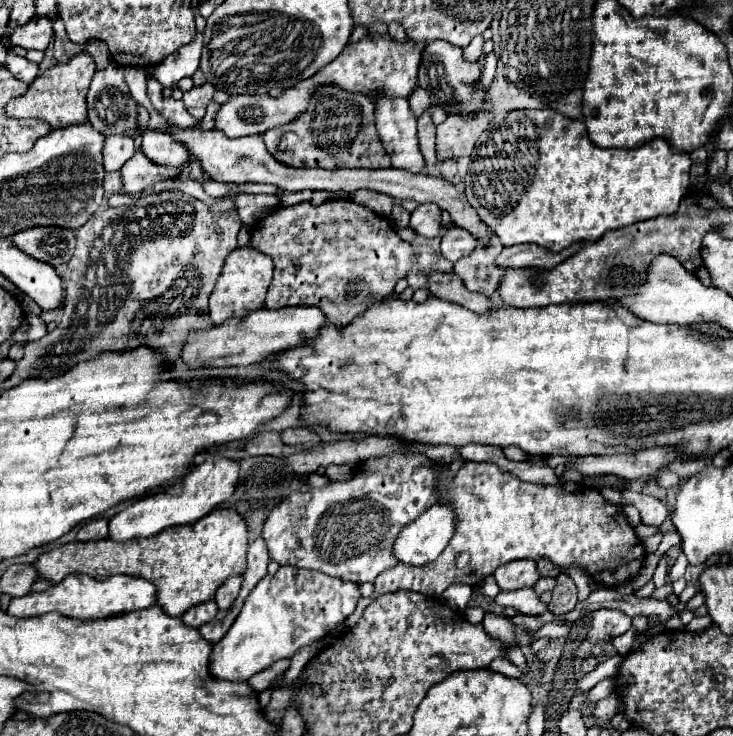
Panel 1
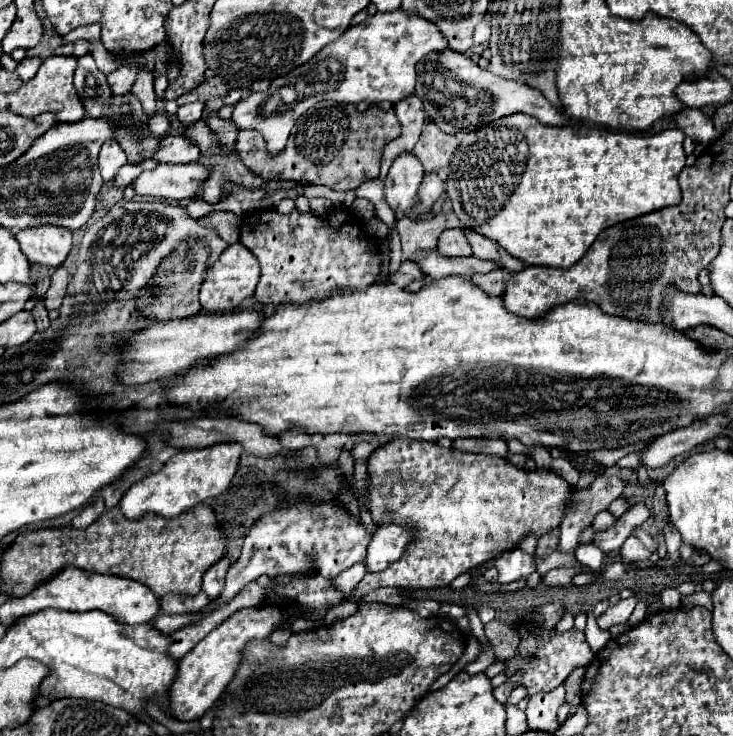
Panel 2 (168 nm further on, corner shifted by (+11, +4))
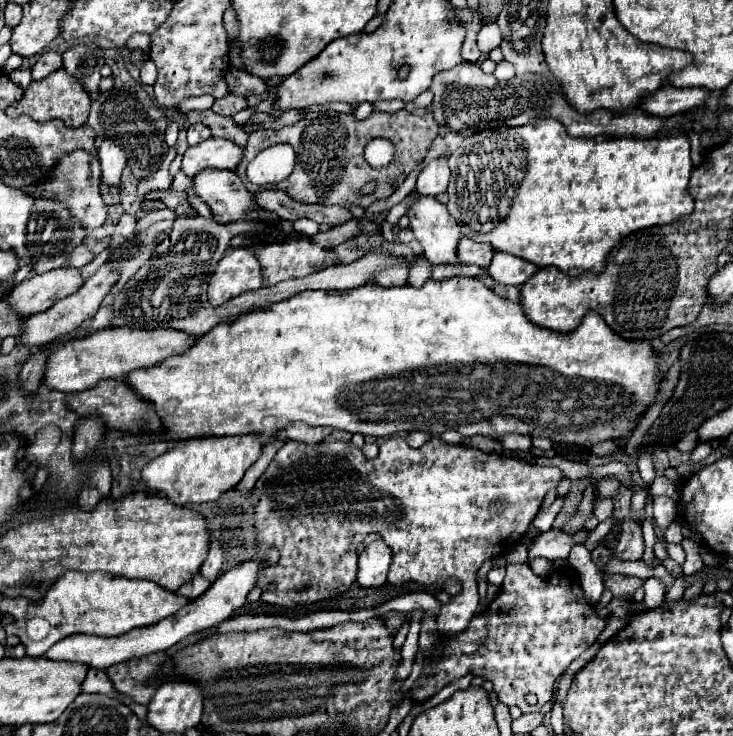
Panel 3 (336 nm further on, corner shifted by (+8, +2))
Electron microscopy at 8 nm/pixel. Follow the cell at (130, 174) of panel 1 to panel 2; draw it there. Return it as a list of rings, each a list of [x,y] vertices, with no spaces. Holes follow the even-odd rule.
[[[199,162],[189,164],[157,164],[153,170],[143,170],[133,182],[133,190],[143,196],[163,200],[183,200],[195,196],[199,184],[207,178],[207,168]]]

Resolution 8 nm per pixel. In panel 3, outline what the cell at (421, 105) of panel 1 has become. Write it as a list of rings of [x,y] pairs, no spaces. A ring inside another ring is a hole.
[[[383,138],[371,140],[366,146],[366,162],[372,168],[384,168],[394,156],[392,142]]]

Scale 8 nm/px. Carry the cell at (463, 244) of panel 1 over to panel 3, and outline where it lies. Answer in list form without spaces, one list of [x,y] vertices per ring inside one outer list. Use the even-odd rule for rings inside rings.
[[[460,238],[458,258],[462,264],[476,264],[480,268],[488,268],[494,256],[494,248],[490,244],[478,244],[470,238]]]

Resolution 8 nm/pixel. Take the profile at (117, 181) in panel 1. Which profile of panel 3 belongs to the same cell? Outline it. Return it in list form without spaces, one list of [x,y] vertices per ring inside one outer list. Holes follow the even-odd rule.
[[[170,148],[170,152],[168,152],[164,157],[164,160],[162,160],[160,168],[149,176],[147,180],[142,180],[142,182],[140,182],[140,192],[142,192],[142,194],[146,194],[146,192],[152,190],[152,188],[170,190],[174,178],[170,176],[169,166],[174,158],[176,158],[176,148]]]

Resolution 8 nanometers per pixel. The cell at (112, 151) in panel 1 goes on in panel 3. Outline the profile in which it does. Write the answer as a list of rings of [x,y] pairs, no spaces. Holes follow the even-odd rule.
[[[104,140],[100,144],[100,164],[102,164],[102,182],[108,186],[116,186],[126,166],[126,154],[114,142]]]

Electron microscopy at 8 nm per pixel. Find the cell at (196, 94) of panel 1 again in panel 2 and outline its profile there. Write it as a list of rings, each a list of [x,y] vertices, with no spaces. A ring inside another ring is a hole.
[[[203,102],[183,104],[183,106],[179,106],[179,110],[177,110],[177,118],[179,118],[183,124],[191,124],[191,122],[195,122],[195,120],[201,118],[201,110],[203,110]]]

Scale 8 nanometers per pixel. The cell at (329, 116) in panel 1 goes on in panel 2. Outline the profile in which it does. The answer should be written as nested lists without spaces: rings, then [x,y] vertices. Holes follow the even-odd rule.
[[[335,104],[331,112],[301,116],[291,130],[285,150],[279,154],[269,154],[263,136],[255,130],[241,130],[235,148],[243,164],[263,180],[301,180],[323,184],[331,190],[355,190],[359,184],[379,176],[383,148],[399,134],[401,126],[393,110],[383,112],[371,106],[365,112],[357,112],[353,104]]]

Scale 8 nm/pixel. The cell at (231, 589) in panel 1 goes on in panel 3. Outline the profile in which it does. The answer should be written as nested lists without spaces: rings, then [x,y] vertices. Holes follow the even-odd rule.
[[[212,538],[208,556],[200,566],[200,574],[204,574],[204,578],[214,582],[220,576],[220,568],[222,568],[222,548],[220,548],[220,542],[216,538]]]

